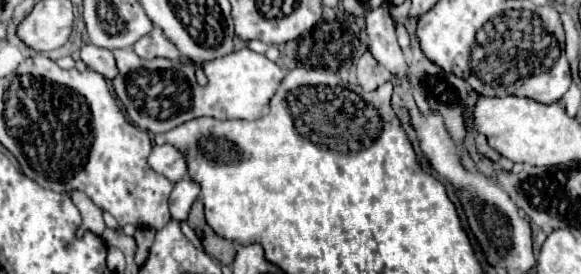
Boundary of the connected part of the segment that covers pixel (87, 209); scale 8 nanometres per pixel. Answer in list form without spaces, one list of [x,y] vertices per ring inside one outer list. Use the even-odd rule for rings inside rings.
[[[70,192],[70,198],[76,204],[76,208],[80,210],[82,220],[84,220],[84,226],[90,232],[94,232],[96,236],[102,236],[102,232],[106,228],[104,218],[102,218],[102,210],[88,196],[84,196],[84,192]]]

